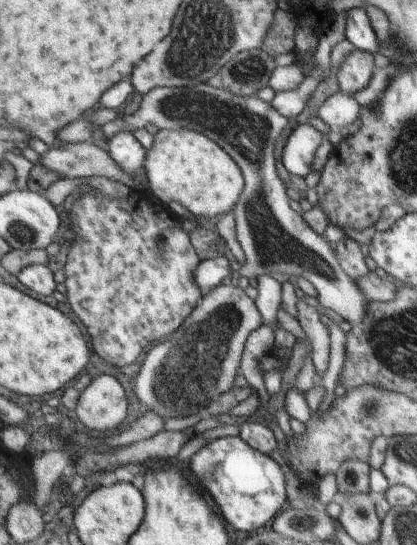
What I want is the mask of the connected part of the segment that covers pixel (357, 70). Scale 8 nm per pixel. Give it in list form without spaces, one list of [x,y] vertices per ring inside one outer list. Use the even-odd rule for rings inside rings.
[[[354,50],[346,56],[336,76],[340,92],[351,96],[365,89],[373,77],[374,68],[375,60],[372,53]]]

